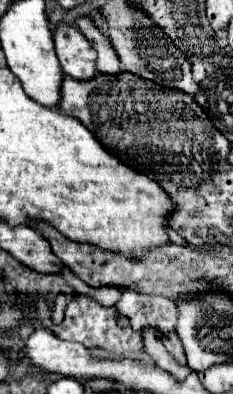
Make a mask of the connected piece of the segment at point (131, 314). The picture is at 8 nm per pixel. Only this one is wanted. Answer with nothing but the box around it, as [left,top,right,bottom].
[117,292,177,332]

